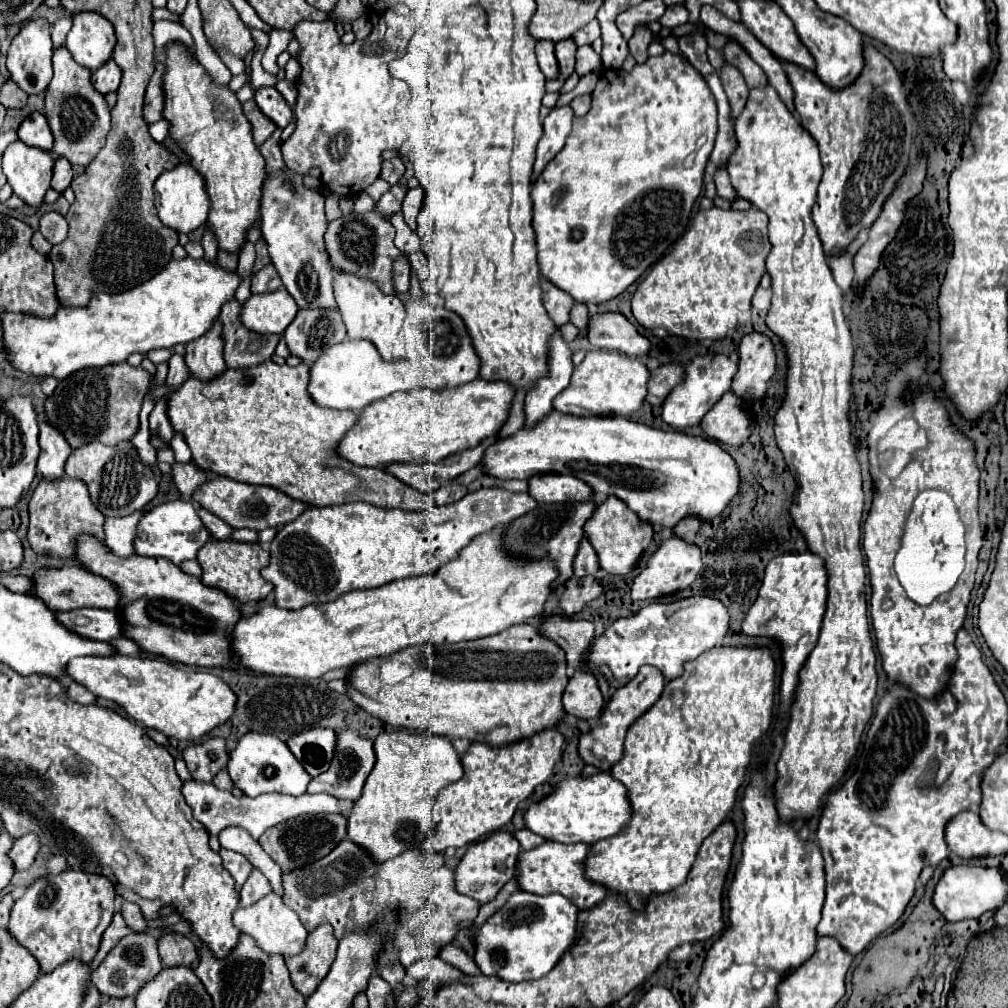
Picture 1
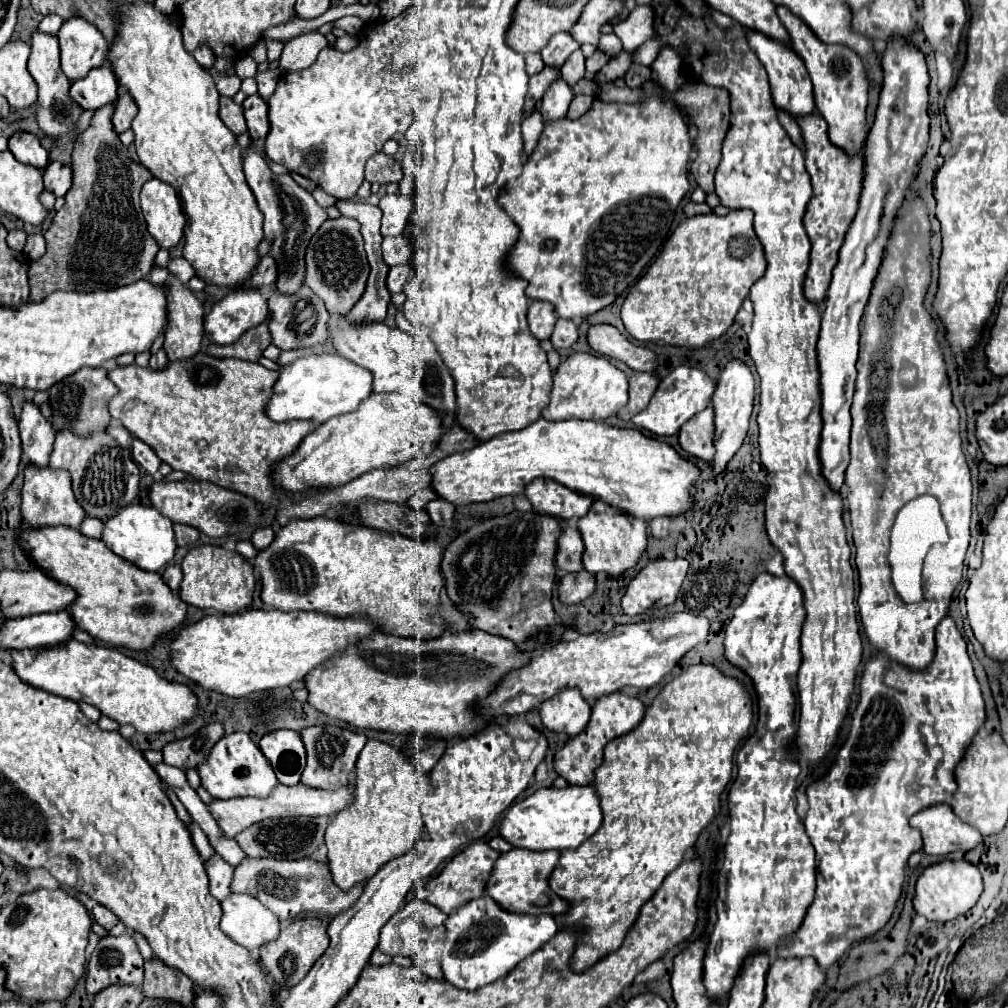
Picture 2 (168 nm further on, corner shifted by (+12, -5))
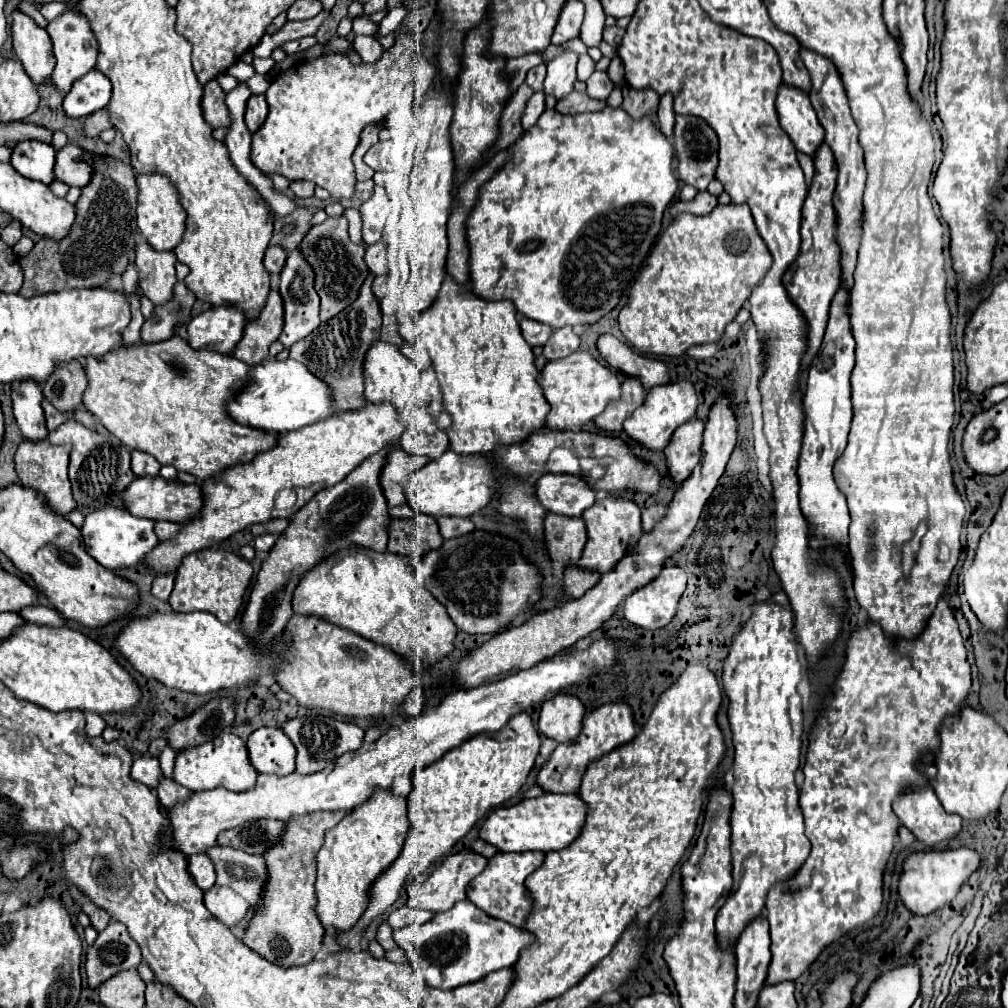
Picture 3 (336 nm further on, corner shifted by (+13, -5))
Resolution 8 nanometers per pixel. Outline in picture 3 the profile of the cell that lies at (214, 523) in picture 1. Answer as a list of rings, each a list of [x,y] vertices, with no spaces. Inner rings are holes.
[[[155,522],[155,532],[157,532],[159,540],[169,540],[169,538],[177,536],[179,530],[181,530],[181,524],[175,524],[175,522]]]

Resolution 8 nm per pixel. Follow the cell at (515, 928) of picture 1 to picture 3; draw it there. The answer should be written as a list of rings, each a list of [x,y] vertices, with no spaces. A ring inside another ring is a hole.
[[[469,900],[455,904],[449,912],[437,912],[429,922],[419,926],[419,934],[423,942],[417,946],[417,926],[407,924],[405,928],[393,930],[393,940],[401,950],[405,950],[415,972],[421,974],[429,986],[439,990],[453,990],[457,986],[477,982],[495,970],[513,966],[521,948],[527,948],[529,942],[533,942],[529,932],[487,916]]]

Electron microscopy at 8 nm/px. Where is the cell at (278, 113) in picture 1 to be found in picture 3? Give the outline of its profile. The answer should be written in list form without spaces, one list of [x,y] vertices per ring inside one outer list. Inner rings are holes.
[[[253,94],[247,100],[247,112],[245,112],[245,124],[251,132],[257,132],[257,128],[263,124],[267,116],[267,102],[263,94]]]

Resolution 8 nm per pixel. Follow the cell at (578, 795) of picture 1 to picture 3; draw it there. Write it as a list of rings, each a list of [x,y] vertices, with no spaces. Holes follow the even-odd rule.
[[[543,794],[539,798],[521,800],[513,806],[493,810],[479,830],[479,838],[493,844],[499,852],[551,852],[569,846],[585,824],[585,802],[577,794]]]

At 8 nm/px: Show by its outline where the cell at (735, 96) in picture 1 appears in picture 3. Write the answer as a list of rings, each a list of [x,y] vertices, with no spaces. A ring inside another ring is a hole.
[[[675,116],[675,156],[683,184],[707,190],[717,168],[717,134],[695,116]]]

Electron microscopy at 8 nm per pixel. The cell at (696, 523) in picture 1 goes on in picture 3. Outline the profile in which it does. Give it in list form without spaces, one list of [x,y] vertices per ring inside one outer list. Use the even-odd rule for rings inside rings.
[[[651,504],[643,510],[643,530],[649,532],[661,518],[665,516],[665,506],[659,504]]]

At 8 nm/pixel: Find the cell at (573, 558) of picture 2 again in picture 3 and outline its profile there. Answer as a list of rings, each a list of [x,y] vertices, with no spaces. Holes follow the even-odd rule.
[[[547,514],[545,518],[545,544],[551,560],[577,564],[587,542],[587,530],[583,518],[569,518],[561,514]]]

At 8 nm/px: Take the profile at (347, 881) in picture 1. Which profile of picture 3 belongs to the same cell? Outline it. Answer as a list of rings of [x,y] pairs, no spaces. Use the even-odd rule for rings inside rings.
[[[213,846],[205,852],[213,860],[219,886],[233,888],[251,906],[261,902],[261,888],[265,884],[265,862],[261,856],[251,856],[229,846]]]

